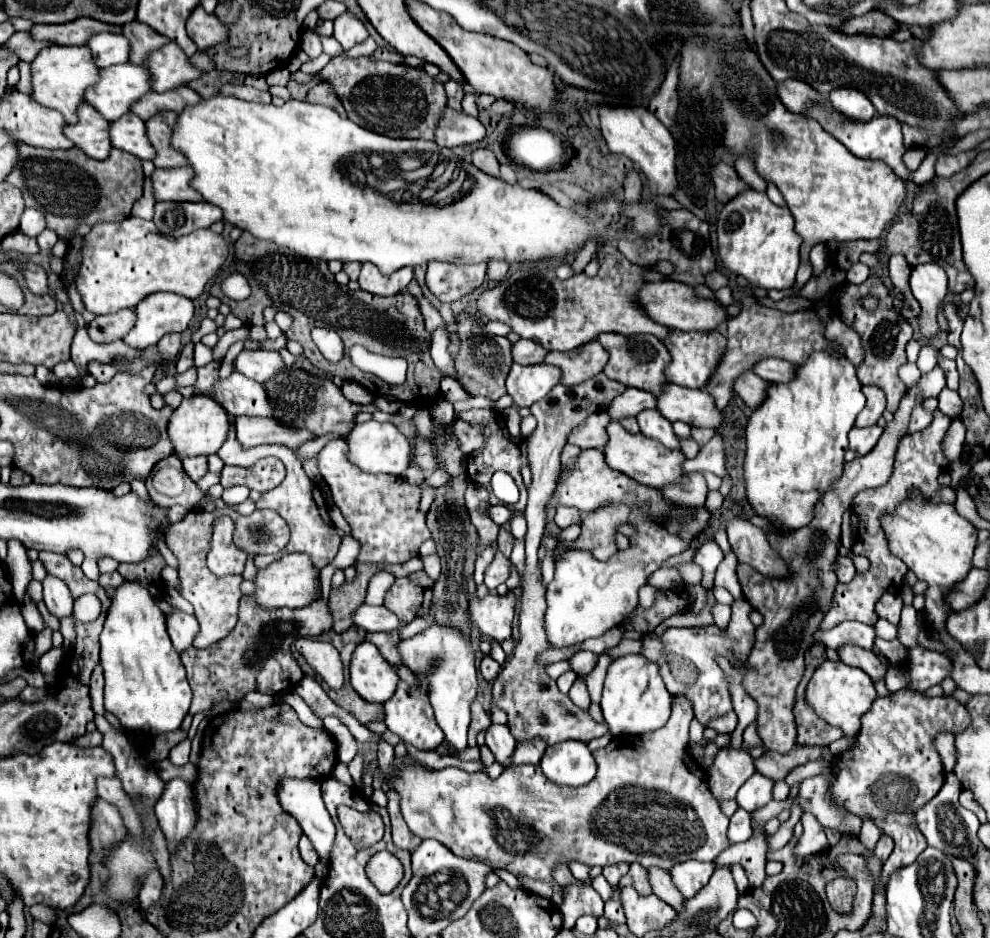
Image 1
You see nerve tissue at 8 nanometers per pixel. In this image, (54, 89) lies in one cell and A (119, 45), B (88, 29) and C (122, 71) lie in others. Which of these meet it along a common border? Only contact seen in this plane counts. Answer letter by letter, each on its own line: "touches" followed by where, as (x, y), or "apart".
A: touches (92, 57)
B: touches (68, 45)
C: touches (91, 85)

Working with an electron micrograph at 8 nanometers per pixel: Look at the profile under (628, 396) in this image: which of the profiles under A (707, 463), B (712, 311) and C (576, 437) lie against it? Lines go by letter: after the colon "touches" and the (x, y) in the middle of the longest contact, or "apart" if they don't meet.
A: apart
B: apart
C: touches (608, 415)

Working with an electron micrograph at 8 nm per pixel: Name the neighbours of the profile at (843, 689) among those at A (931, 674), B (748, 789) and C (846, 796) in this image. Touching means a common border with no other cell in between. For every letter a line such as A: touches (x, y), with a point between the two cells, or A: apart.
A: apart
B: apart
C: touches (863, 715)

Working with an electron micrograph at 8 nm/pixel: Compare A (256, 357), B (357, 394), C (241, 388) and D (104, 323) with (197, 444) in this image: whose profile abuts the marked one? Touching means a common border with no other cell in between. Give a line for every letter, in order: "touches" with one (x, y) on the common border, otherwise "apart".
A: apart
B: apart
C: touches (221, 405)
D: apart

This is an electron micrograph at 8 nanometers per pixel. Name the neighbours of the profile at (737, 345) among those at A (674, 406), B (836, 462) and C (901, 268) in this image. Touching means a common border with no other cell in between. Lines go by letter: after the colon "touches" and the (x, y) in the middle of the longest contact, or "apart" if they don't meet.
A: touches (713, 400)
B: touches (815, 351)
C: apart

